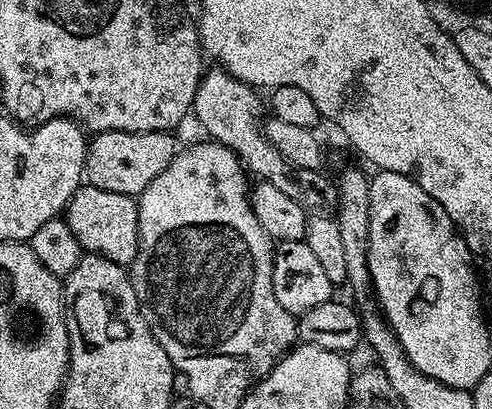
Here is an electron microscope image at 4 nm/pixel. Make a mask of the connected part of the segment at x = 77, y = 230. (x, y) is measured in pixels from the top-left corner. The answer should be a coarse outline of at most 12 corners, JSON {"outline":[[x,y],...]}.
{"outline":[[84,183],[65,220],[84,253],[124,267],[139,202]]}

